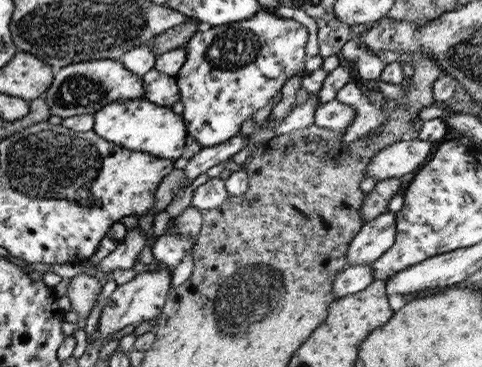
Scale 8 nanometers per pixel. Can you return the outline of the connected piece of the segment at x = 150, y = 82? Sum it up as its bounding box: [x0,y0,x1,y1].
[143,69,181,107]

